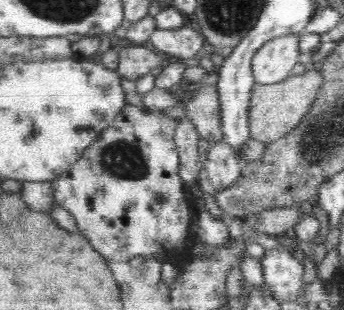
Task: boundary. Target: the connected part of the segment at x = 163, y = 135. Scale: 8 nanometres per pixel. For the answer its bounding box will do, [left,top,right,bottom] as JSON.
[51,103,193,262]

